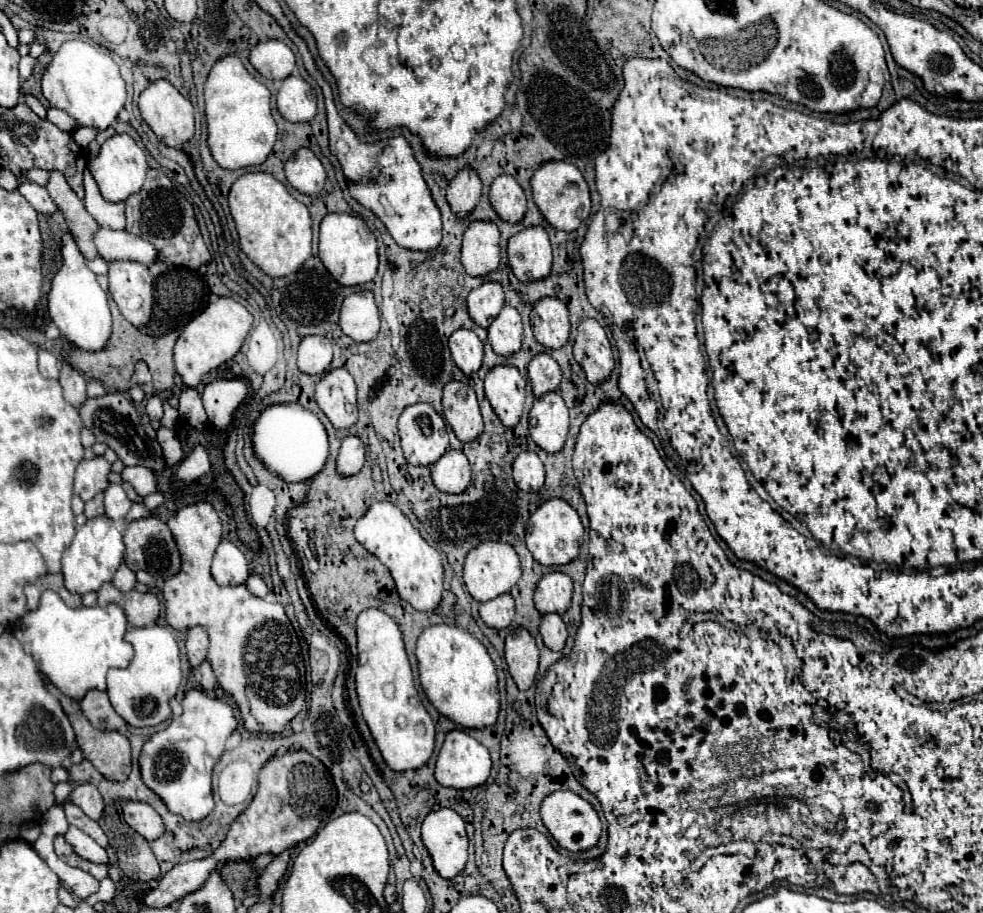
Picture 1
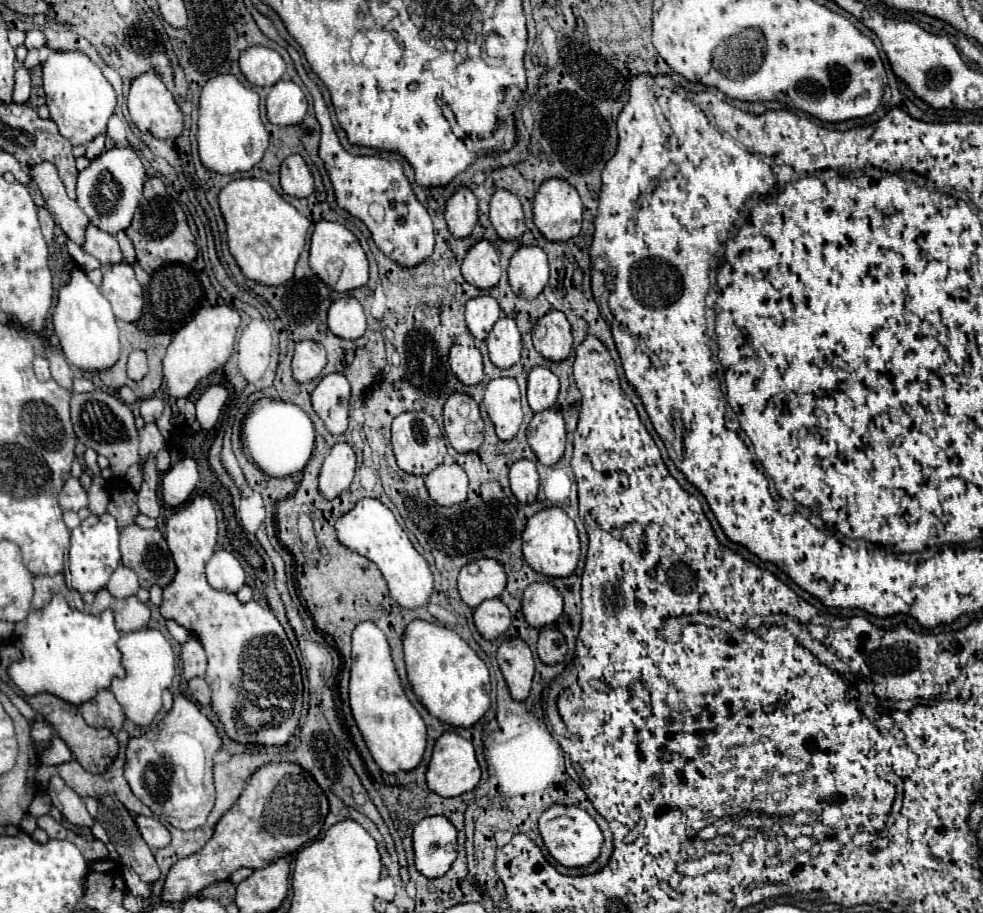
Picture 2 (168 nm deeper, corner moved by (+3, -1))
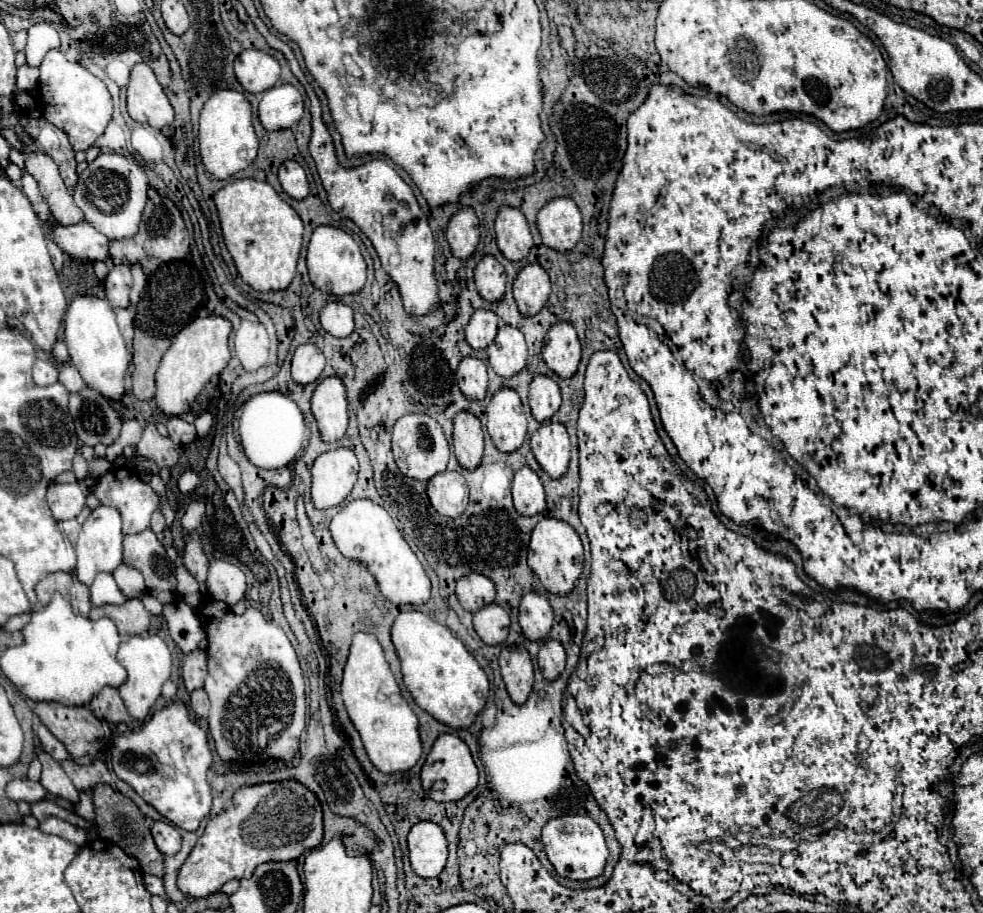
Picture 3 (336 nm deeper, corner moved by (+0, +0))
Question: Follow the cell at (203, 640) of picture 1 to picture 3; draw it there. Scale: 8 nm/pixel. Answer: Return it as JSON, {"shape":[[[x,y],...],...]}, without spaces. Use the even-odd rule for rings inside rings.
{"shape":[[[191,651],[183,663],[183,683],[187,693],[203,687],[207,677],[207,653],[205,651]]]}

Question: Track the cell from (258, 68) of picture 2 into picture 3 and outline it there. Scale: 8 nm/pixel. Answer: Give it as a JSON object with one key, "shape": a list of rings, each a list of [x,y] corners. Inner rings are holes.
{"shape":[[[247,49],[235,59],[235,77],[249,93],[263,93],[277,85],[281,75],[279,63],[257,49]]]}

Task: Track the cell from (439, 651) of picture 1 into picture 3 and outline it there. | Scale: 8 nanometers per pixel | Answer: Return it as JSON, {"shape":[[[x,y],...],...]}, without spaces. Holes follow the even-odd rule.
{"shape":[[[421,611],[399,613],[391,627],[391,639],[401,661],[403,685],[415,703],[439,723],[453,729],[469,727],[475,721],[475,715],[485,707],[489,681],[465,645],[445,625]]]}

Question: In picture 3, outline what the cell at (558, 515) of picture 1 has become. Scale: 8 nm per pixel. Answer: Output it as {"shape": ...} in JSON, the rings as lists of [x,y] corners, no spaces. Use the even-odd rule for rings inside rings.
{"shape":[[[543,517],[533,529],[527,563],[549,593],[565,597],[573,591],[579,575],[583,573],[583,545],[569,523]]]}

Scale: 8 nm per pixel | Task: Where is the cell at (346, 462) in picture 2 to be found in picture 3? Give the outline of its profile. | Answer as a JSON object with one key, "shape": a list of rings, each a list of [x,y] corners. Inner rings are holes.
{"shape":[[[337,447],[319,455],[313,463],[311,481],[311,501],[315,509],[341,505],[357,481],[357,471],[357,457],[351,449]]]}

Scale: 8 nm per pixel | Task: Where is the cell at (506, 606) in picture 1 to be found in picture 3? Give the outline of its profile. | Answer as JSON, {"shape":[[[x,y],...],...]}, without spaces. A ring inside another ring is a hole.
{"shape":[[[491,603],[473,615],[473,627],[483,643],[499,645],[509,633],[509,615],[503,607]]]}

